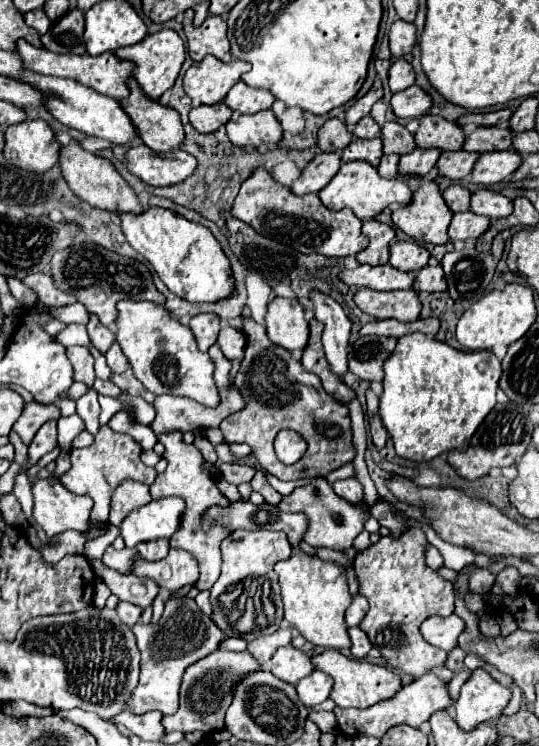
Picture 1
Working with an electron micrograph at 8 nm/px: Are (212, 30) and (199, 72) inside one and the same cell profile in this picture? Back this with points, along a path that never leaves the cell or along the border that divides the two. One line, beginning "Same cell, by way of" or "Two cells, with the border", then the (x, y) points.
Two cells, with the border (195, 62), (203, 61), (203, 58), (208, 55), (216, 56), (219, 60), (226, 63), (232, 59)

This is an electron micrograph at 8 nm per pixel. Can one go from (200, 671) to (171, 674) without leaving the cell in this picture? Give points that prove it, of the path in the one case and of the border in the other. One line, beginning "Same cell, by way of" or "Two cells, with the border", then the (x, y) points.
Two cells, with the border (164, 715), (175, 714), (179, 710), (180, 685), (185, 670), (191, 664), (206, 658), (209, 654), (216, 651)

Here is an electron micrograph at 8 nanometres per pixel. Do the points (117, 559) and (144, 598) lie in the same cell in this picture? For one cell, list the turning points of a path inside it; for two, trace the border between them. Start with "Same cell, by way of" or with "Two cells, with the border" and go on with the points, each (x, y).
Two cells, with the border (102, 559), (103, 562), (109, 568), (113, 568), (113, 570), (122, 572), (123, 574), (130, 573)

